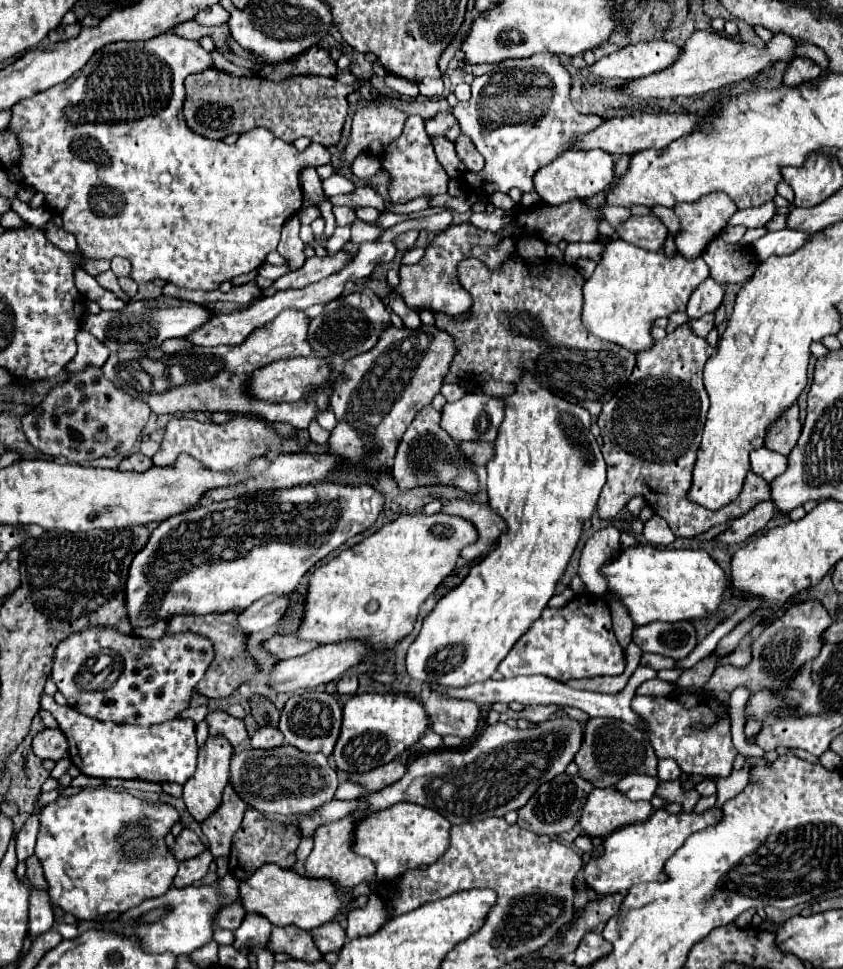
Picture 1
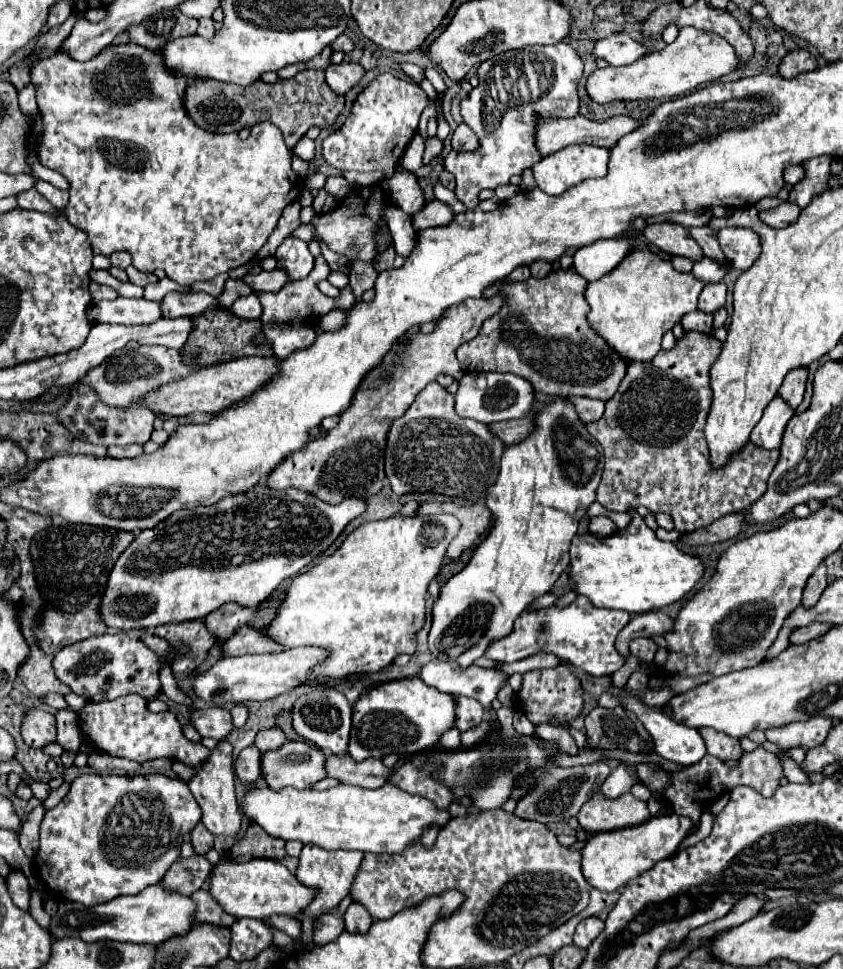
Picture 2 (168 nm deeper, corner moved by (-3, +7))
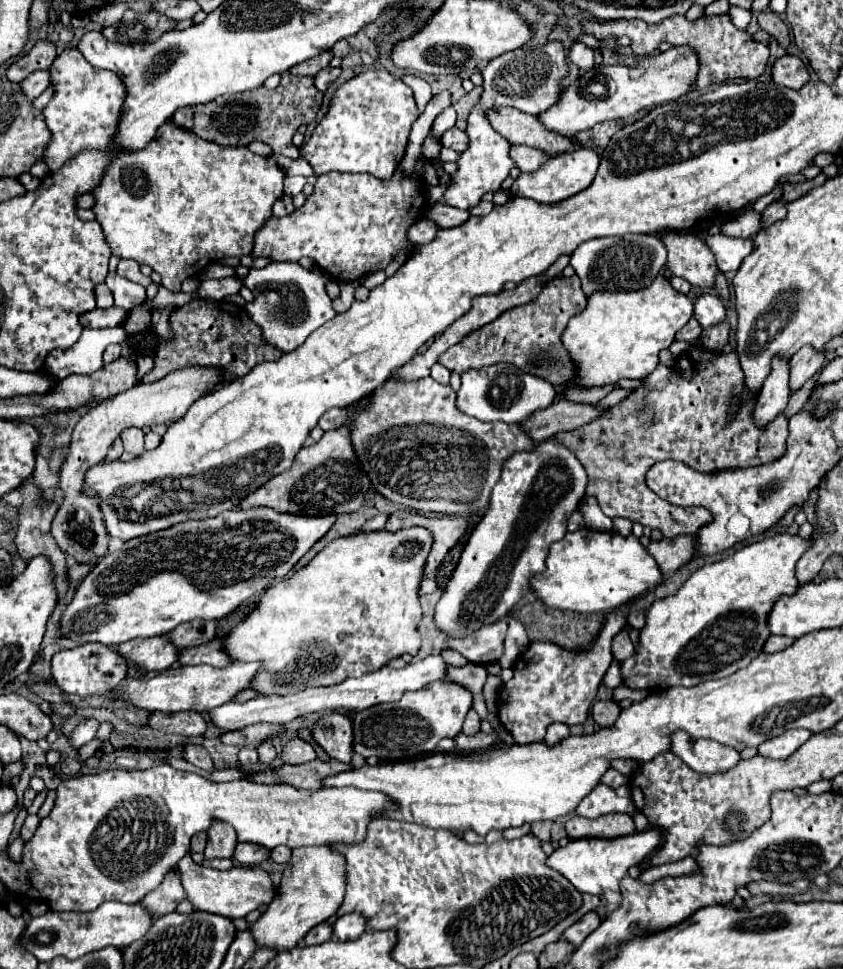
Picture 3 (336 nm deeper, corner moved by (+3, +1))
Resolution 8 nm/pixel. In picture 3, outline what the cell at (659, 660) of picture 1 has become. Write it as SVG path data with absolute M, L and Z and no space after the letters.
M620 630L614 636L614 640L612 640L612 654L614 654L616 660L626 660L626 658L630 658L630 654L634 654L634 644L632 644L632 640L630 640L626 630Z

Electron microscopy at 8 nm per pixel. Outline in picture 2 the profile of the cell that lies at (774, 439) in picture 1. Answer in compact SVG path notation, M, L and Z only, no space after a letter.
M800 368L800 372L790 372L784 378L784 384L780 386L778 396L792 408L796 410L804 398L804 386L806 386L806 378L808 378L808 370Z

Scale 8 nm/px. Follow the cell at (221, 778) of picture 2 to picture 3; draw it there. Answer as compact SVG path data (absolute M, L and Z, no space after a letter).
M216 822L208 830L208 846L204 850L204 858L206 860L232 858L236 844L238 840L236 840L234 830L230 830L230 826L222 826L222 822Z

